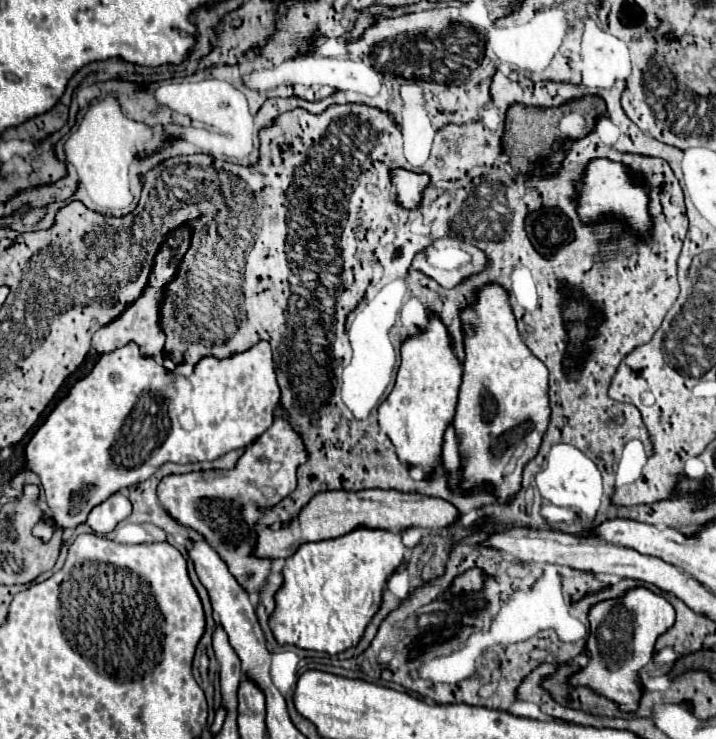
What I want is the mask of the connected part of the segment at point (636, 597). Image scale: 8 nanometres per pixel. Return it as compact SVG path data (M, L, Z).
M644 586L626 590L624 596L596 602L590 612L590 636L586 640L588 664L568 678L570 688L586 686L614 702L622 712L636 712L642 696L640 672L654 658L656 640L674 626L674 606Z

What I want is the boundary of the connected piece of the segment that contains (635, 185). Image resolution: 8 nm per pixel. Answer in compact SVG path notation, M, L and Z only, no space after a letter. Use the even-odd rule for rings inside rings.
M592 158L586 164L580 178L576 180L574 204L576 204L580 220L588 226L614 222L614 224L620 224L624 230L630 230L632 234L636 234L636 238L646 244L652 238L654 222L652 222L652 216L648 210L650 188L644 182L644 176L634 172L624 162L616 162L616 160L608 160L608 158Z

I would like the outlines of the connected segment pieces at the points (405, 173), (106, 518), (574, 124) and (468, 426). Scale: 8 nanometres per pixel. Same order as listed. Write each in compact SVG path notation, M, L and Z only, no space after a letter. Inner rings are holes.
M392 168L390 180L392 180L392 186L394 186L400 206L406 210L416 210L422 202L424 190L430 184L430 174L412 172L406 168Z
M114 492L110 498L106 498L104 502L100 502L98 506L92 508L86 522L96 534L106 534L106 532L114 530L114 526L118 522L128 518L130 510L132 510L132 506L130 506L128 496L124 492Z
M582 96L576 100L568 100L560 106L552 108L536 108L526 104L510 104L506 112L506 124L502 134L502 148L510 160L510 166L524 174L530 172L530 166L538 154L546 154L546 146L554 146L554 138L582 138L588 134L600 114L604 114L606 104L600 96Z
M490 282L480 286L474 292L474 302L460 308L460 322L464 334L464 374L458 394L458 406L454 416L456 436L460 440L460 456L464 464L464 486L474 486L478 482L492 482L496 486L496 494L500 502L510 500L512 494L518 492L522 480L524 464L536 456L542 436L548 426L550 406L548 406L548 370L546 366L530 354L526 344L518 338L516 318L510 308L510 294L508 290L498 284ZM514 360L522 360L522 370L512 366Z

